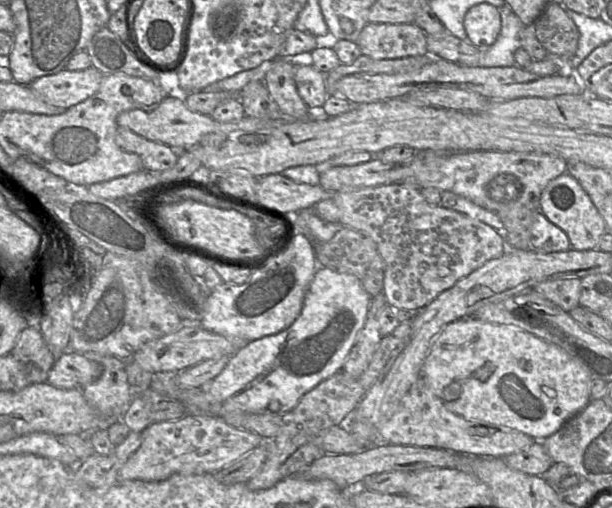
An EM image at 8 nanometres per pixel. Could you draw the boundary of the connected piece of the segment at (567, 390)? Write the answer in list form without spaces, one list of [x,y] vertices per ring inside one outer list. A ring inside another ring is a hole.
[[[464,317],[447,324],[425,358],[421,377],[449,412],[473,422],[484,422],[525,433],[543,441],[577,415],[590,401],[593,380],[588,370],[558,346],[513,325]]]

